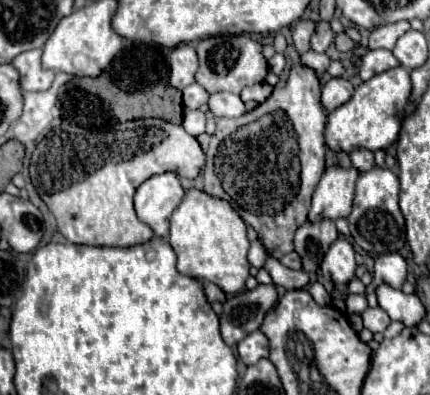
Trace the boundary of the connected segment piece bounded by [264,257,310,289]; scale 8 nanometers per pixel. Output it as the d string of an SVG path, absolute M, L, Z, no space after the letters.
M268 257L264 269L272 275L272 281L278 287L284 287L284 289L304 289L304 287L310 285L310 275L306 275L304 271L292 271L292 269L284 267L274 257Z

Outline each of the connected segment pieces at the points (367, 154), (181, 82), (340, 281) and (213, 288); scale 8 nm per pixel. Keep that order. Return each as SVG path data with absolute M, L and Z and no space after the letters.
M358 149L358 151L352 151L350 153L350 159L352 159L352 165L364 173L364 171L370 171L374 167L374 155L372 151L366 151L366 149Z
M178 45L170 53L170 85L184 89L194 83L194 73L198 71L198 57L192 45Z
M340 237L332 243L330 251L326 253L324 261L322 261L322 275L326 279L330 279L332 283L336 283L338 287L346 287L356 273L356 259L354 259L354 249L352 245Z
M204 283L204 289L206 289L206 295L208 295L208 301L210 301L210 303L212 303L212 301L220 301L220 303L226 301L226 295L224 295L224 291L222 291L218 285L214 285L214 283Z

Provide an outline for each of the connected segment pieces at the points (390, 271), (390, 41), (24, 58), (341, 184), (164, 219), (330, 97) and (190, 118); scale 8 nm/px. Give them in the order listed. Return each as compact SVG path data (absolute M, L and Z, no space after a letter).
M384 253L376 257L374 263L374 279L372 279L372 287L376 289L378 285L390 285L394 289L402 289L404 281L408 275L408 267L406 261L402 259L400 253Z
M398 21L398 23L392 23L392 25L376 27L370 33L368 47L370 49L380 49L380 47L382 49L392 49L396 45L398 37L402 37L408 29L410 29L410 23L408 21Z
M42 49L24 51L22 55L14 57L12 65L20 73L20 87L22 91L46 91L54 81L54 71L42 69L40 63Z
M340 165L328 167L314 191L312 209L308 215L310 223L316 221L336 221L338 217L348 217L352 211L354 185L358 179L358 171L342 169Z
M162 173L146 179L134 195L134 207L140 221L150 225L150 229L168 239L168 223L172 211L182 201L184 189L176 173Z
M330 79L324 87L322 87L322 105L326 111L332 111L340 105L344 105L354 93L354 85L348 79Z
M186 111L186 113L184 113L182 127L184 127L190 135L194 135L194 137L202 135L202 133L204 133L204 127L206 127L206 117L204 117L204 113L202 113L202 111Z

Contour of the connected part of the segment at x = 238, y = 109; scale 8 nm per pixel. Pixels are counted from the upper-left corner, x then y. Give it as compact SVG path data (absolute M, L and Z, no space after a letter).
M218 93L218 95L210 95L210 101L208 101L208 107L210 111L214 113L214 117L242 117L246 113L246 107L240 99L240 95L234 95L234 93Z

